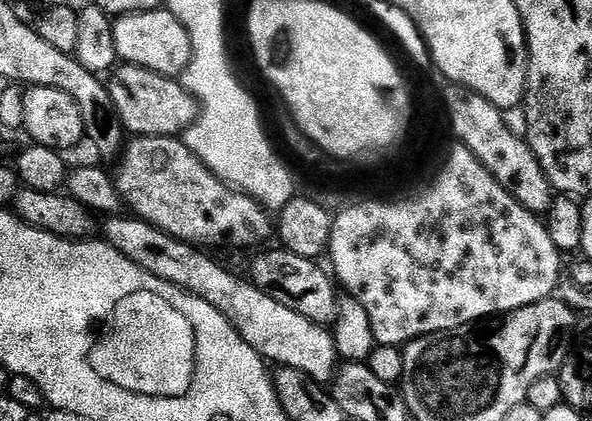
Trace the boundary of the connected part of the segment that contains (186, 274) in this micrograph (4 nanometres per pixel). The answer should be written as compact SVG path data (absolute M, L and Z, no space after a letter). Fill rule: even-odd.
M114 215L107 221L110 222L107 225L105 222L104 237L112 248L132 259L136 267L212 303L212 307L216 307L216 311L236 327L244 343L255 349L263 361L274 367L299 369L304 371L304 375L323 383L333 382L340 358L334 346L333 332L327 326L312 323L312 319L300 315L300 311L292 311L292 307L276 303L272 295L256 288L253 281L245 276L237 277L220 262L213 261L209 252L185 245L147 221L133 215Z

